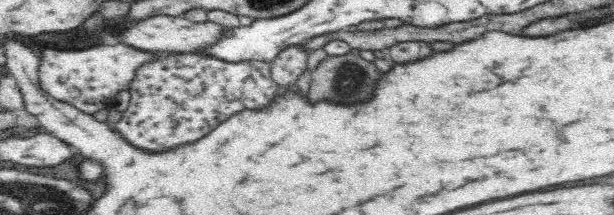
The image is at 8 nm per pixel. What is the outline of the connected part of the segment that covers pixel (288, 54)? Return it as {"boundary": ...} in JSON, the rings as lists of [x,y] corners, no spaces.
{"boundary":[[[291,46],[271,60],[271,76],[278,86],[293,86],[307,70],[307,54],[298,46]]]}

